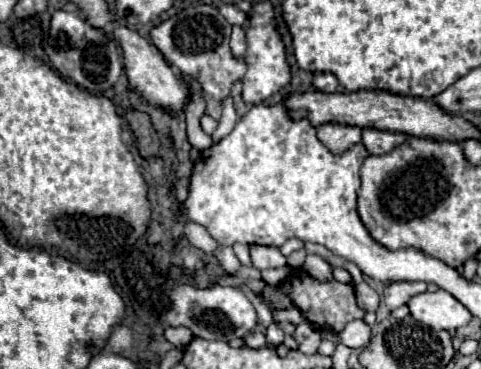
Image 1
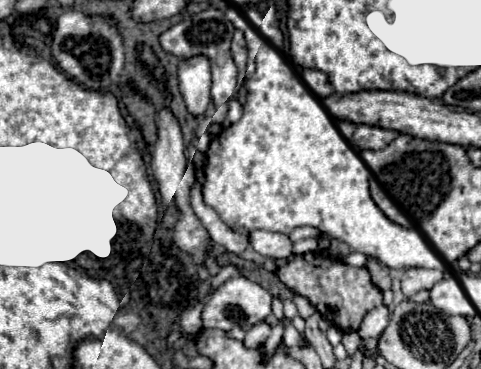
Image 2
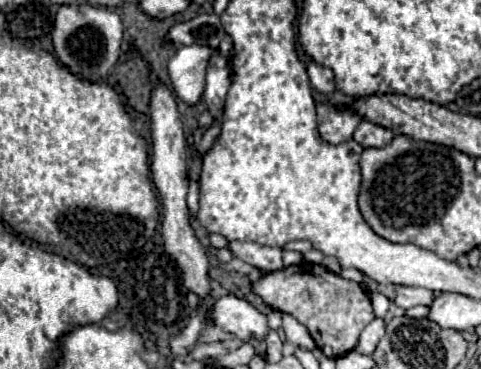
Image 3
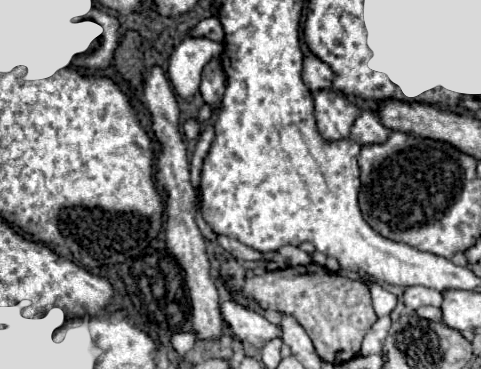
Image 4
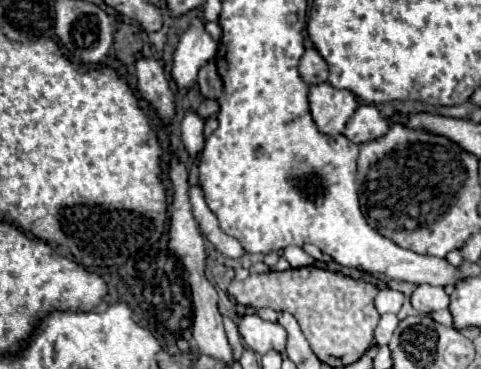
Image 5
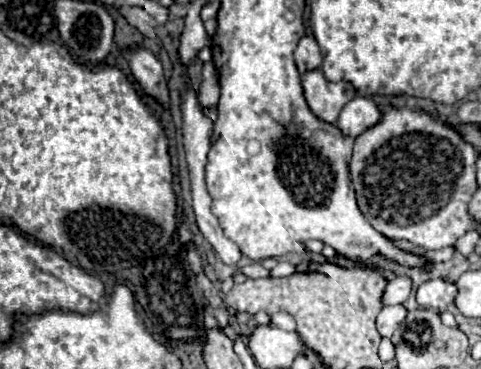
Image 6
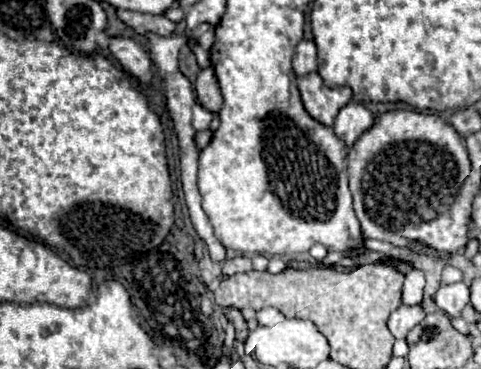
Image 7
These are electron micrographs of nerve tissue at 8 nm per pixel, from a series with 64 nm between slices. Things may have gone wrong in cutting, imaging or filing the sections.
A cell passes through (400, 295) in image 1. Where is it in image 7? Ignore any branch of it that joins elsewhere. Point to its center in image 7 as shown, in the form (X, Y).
(453, 298)

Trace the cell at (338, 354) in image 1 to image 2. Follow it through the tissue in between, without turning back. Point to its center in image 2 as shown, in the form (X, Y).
(352, 340)

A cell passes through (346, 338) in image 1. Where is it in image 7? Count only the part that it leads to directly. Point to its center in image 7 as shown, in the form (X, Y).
(401, 321)

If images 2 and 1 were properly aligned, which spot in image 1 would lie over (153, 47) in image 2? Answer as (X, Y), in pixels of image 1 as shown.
(149, 46)

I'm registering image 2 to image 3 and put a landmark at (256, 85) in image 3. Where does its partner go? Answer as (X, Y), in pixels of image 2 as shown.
(270, 69)

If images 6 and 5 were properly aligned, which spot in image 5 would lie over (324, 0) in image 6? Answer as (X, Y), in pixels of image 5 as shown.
(327, 5)

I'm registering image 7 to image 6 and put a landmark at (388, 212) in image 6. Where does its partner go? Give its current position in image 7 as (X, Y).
(386, 222)

